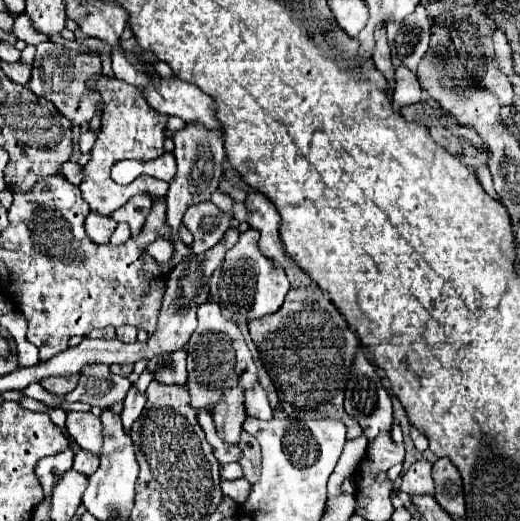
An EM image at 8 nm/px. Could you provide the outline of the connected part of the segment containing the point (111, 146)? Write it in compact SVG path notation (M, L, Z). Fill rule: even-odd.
M100 72L98 76L90 76L90 80L86 80L86 86L98 90L100 96L104 98L104 102L106 102L106 110L102 114L102 130L98 134L98 140L96 140L92 152L90 152L90 160L82 166L82 178L84 180L80 184L80 192L82 192L82 198L90 206L90 212L98 212L102 216L112 216L114 210L124 206L126 200L132 198L138 192L148 192L154 200L164 198L166 192L168 192L168 182L162 182L158 178L142 174L132 184L122 186L122 184L116 184L112 180L110 168L118 160L148 162L148 160L154 160L154 158L162 156L164 154L168 116L160 114L158 110L154 110L146 102L142 88L126 84L124 80L110 78L104 72Z

